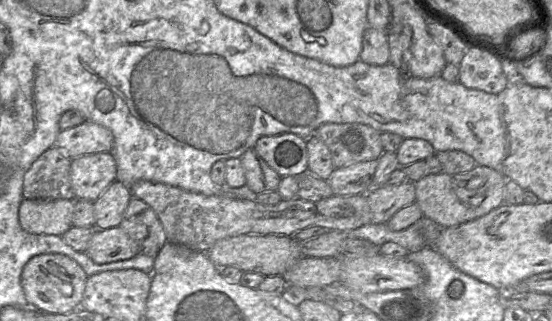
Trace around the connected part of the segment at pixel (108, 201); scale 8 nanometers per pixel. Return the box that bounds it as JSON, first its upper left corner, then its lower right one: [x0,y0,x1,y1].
[93,182,132,230]

